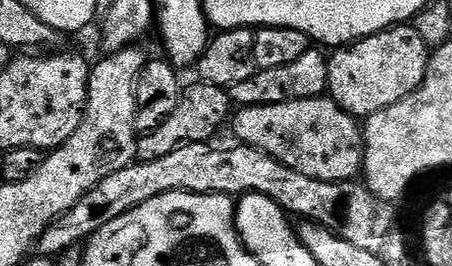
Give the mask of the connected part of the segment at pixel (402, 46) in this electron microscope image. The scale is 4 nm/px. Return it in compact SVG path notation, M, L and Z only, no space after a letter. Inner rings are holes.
M396 25L388 27L385 31L378 31L364 39L358 39L356 43L348 43L346 47L340 47L330 52L327 64L329 65L329 81L327 90L330 98L336 105L345 109L356 117L366 117L385 109L389 105L397 105L405 97L409 97L421 85L421 81L427 72L429 48L425 41L411 25Z

